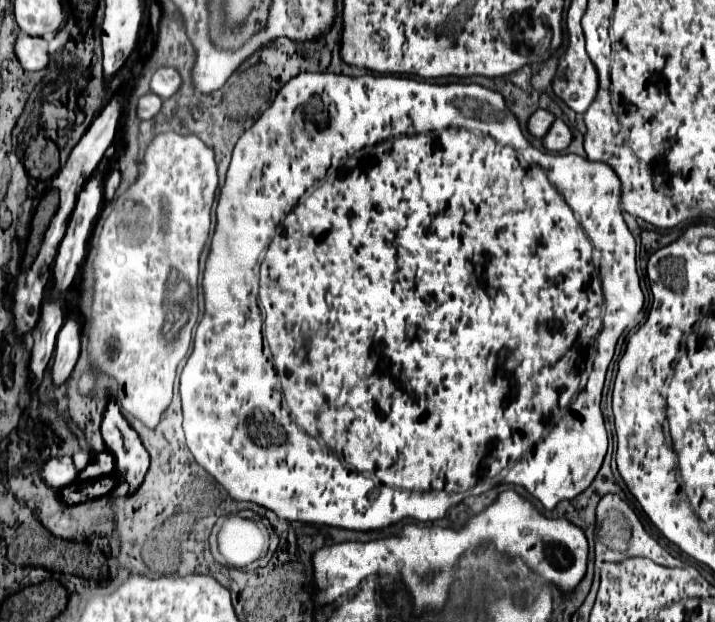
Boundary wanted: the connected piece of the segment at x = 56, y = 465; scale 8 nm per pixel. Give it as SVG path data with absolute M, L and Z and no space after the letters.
M55 457L51 459L43 469L41 469L41 477L43 481L47 481L51 487L65 487L73 481L79 479L79 469L73 463L73 457Z

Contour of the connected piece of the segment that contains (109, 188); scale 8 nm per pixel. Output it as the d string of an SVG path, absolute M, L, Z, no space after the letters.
M113 169L113 171L107 175L107 179L105 179L105 199L107 199L107 201L113 201L119 183L121 183L121 171L119 171L119 169Z

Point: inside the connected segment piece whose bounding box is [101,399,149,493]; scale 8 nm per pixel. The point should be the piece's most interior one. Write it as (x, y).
(131, 460)

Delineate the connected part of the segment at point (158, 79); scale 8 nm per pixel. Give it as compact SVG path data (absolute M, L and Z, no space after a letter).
M173 67L159 69L151 79L151 91L163 99L173 97L179 89L181 89L181 77L179 77L179 71Z

